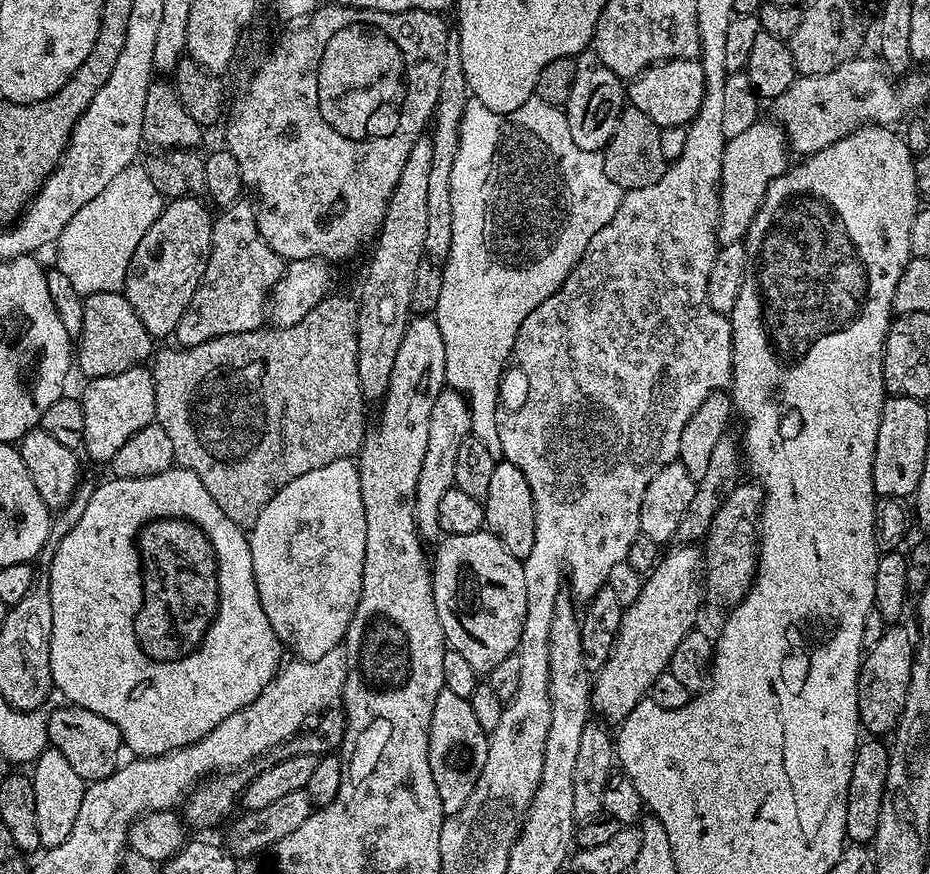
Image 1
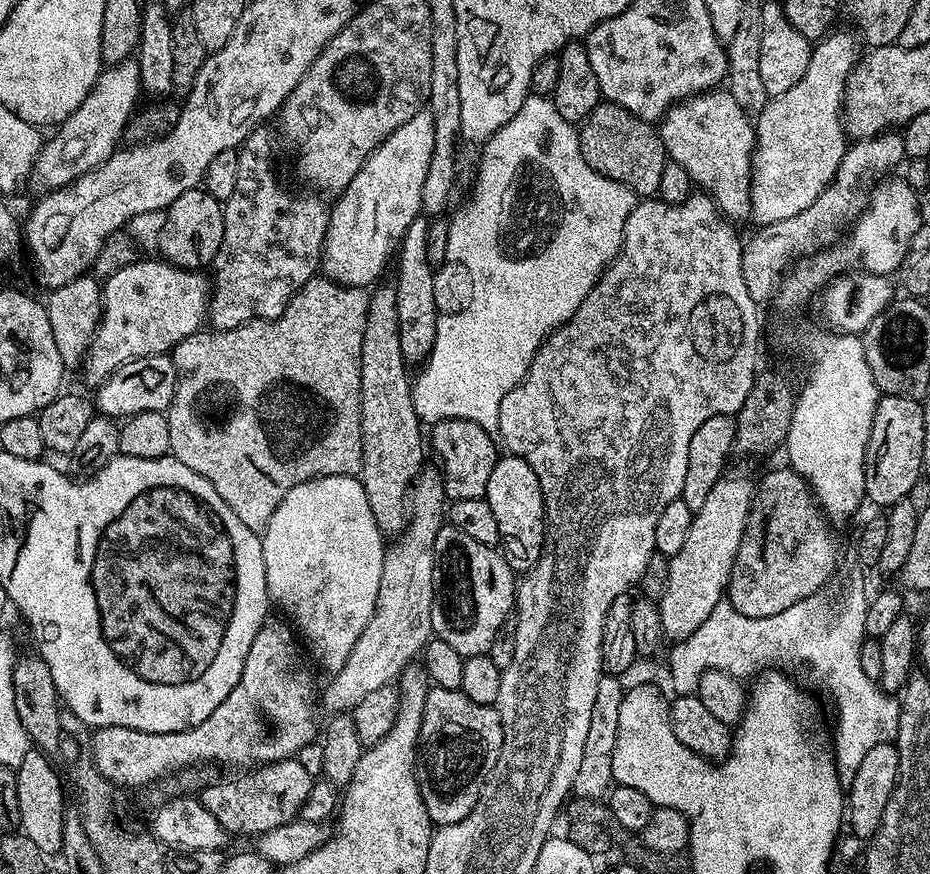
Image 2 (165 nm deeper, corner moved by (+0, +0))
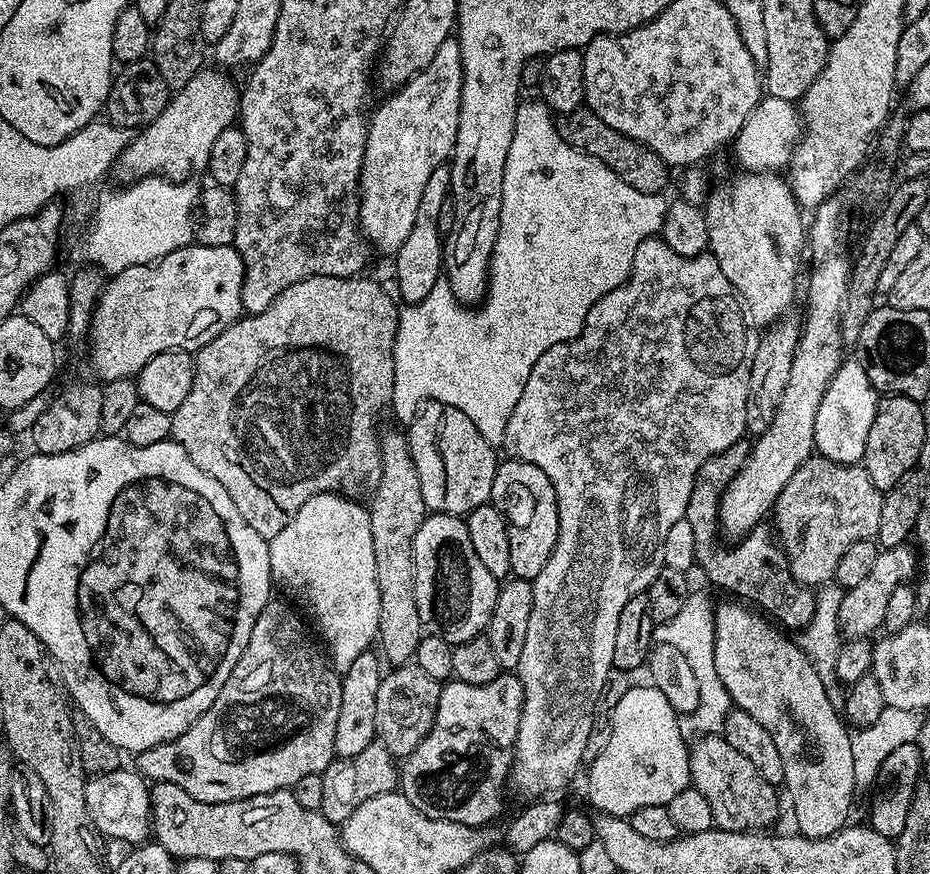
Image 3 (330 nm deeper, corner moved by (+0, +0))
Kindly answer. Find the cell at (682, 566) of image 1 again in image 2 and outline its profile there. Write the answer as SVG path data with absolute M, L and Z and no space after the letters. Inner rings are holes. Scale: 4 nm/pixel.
M725 474L714 482L714 490L710 490L706 502L702 502L702 510L694 513L682 550L668 561L670 578L658 602L664 636L670 641L684 640L693 634L725 595L735 555L747 528L753 495L753 481L744 476Z

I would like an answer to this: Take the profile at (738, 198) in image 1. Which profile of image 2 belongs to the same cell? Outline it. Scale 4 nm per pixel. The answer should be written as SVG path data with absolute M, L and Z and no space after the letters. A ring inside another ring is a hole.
M833 30L813 47L810 54L810 66L806 66L806 74L795 86L790 86L786 94L778 94L769 99L768 105L755 117L756 150L752 153L752 203L751 219L757 225L770 222L782 222L786 218L794 218L794 214L802 214L826 190L826 186L834 178L838 166L844 157L846 133L842 119L844 107L844 84L848 75L858 61L856 40L848 32Z

